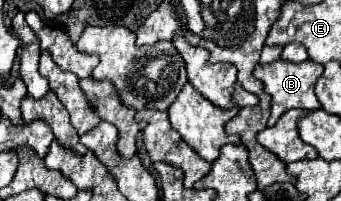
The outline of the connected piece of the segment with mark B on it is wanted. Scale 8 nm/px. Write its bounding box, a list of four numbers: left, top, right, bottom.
[254,59,324,125]

